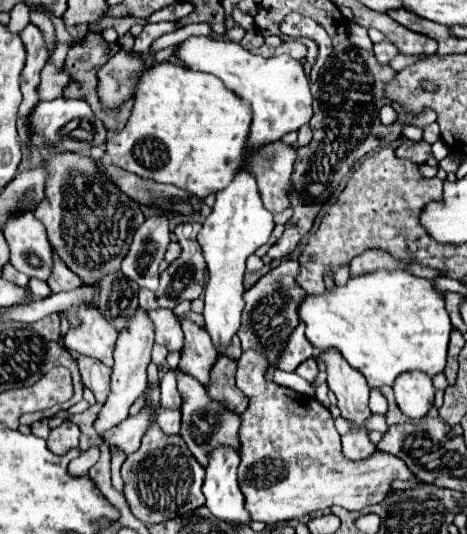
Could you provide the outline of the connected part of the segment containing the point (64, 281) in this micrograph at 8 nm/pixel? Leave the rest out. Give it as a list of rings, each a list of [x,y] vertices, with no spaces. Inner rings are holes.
[[[52,252],[52,274],[48,278],[48,286],[50,286],[50,292],[68,292],[68,290],[74,290],[78,288],[82,282],[80,278],[76,278],[76,274],[72,274],[72,270],[68,270],[68,266],[64,266],[64,262],[58,258],[56,252]]]

